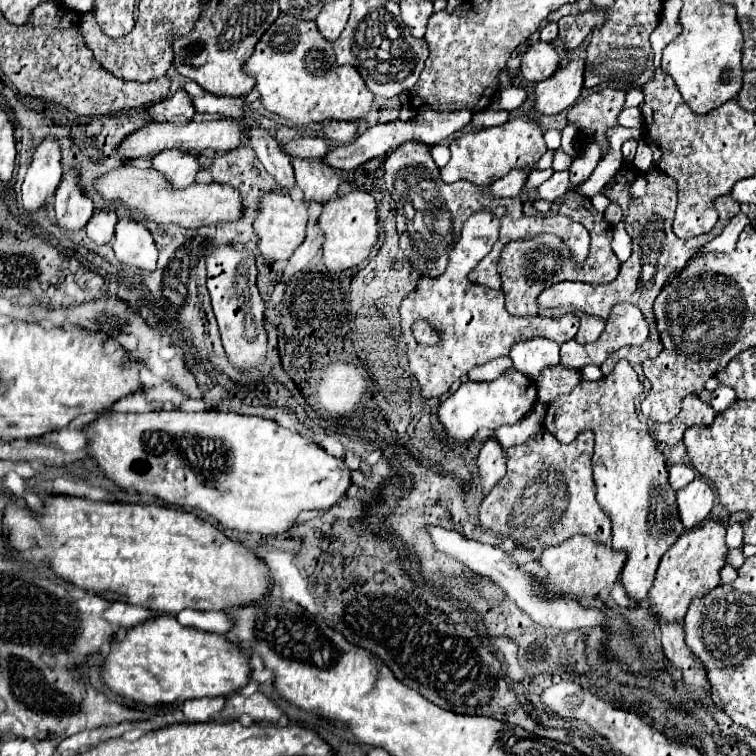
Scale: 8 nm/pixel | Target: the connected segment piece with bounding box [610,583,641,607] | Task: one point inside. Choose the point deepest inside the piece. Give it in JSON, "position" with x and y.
{"position":[618,594]}

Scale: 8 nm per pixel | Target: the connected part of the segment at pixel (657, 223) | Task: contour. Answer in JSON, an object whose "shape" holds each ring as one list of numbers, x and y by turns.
{"shape":[[652,167,646,173,646,179,648,179,646,195,640,197,640,199,632,199,630,205,628,205,628,213,624,217,626,233,632,237,632,255,630,255,630,259,626,263,622,263,618,277,614,281,610,281,610,283,598,283,598,285,578,283,578,281,560,281,560,283,552,283,550,287,546,287,546,289,542,289,538,293,538,305,540,307,550,307,550,309,554,309,554,307,574,307,574,309,578,309,582,313,596,315,600,319,608,319,610,309,616,303,632,303,632,305,640,307,640,311,644,313,646,321,650,323,650,337,648,337,648,341,644,345,640,345,640,347,622,347,622,349,614,351,600,365,600,369,602,369,602,375,606,377,620,359,628,359,632,363,638,378,642,381,644,389,650,387,650,382,644,377,642,361,652,359,652,357,656,357,662,351,662,343,660,343,660,337,656,333,656,321,654,321,654,313,652,313,654,299,662,291,662,287,664,287,666,279,672,275,672,271,678,269,678,267,684,267,686,261,702,245,706,245,716,235,720,235,724,231,724,227,730,223,730,219,740,213,740,205,736,201,732,201,732,197,728,197,728,195,718,197,718,199,714,199,716,201,714,203,716,211,720,215,716,227,710,233,706,233,706,235,700,235,700,237,694,237,694,239,680,239,672,231,672,221,674,221,674,211,676,211,676,201,678,201,676,181,672,177,668,177,666,173,658,171,656,167]]}

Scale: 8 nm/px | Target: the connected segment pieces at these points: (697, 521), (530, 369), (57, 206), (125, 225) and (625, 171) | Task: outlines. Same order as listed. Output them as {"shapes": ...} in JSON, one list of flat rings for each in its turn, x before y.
{"shapes":[[[694,479,690,485,676,491,676,503,682,525,686,531,690,531,706,521,714,505,714,491,706,481]],[[536,337,536,339,516,343,512,347,510,359,514,361,514,369,518,369,520,373,524,373,530,379,536,379,542,373,542,369,560,363,558,351,560,349,554,341]],[[70,171,62,177,62,183,58,185,54,195,54,211,58,225,68,231,80,231,90,221,94,213,94,205,92,199,82,195,78,187,76,171]],[[128,219,118,221,112,249,122,265,138,267,148,273,156,269,156,261,158,261,156,245,148,229,138,225,136,221,128,221]],[[624,161,624,163,622,163,622,169,620,169,620,171,614,175,614,179,604,187,604,193,606,193,608,197,612,197,612,201,614,201,614,197,628,197,630,183,636,179,636,175,638,175,638,171,630,169,628,161]]]}

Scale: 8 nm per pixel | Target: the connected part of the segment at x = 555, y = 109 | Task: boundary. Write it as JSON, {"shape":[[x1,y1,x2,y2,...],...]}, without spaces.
{"shape":[[584,59,570,61,564,69,558,69,554,77,536,85,534,109,542,115,556,115,572,107,582,91,584,83]]}

